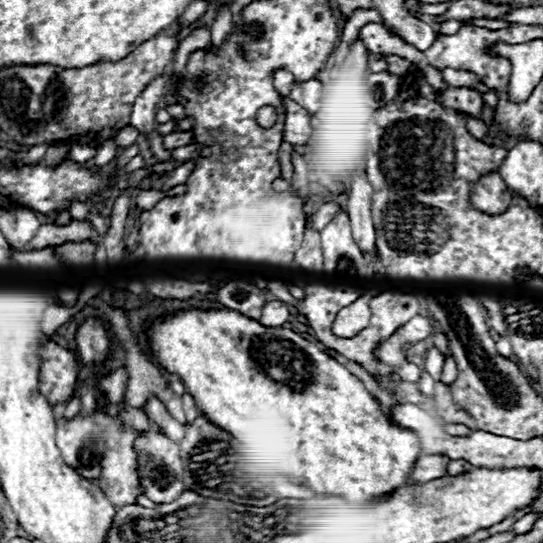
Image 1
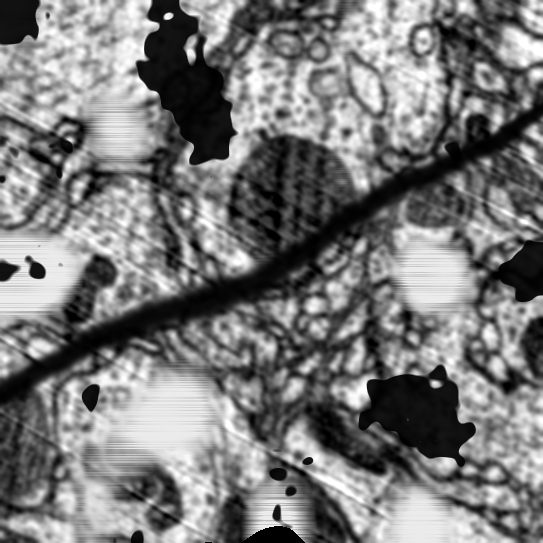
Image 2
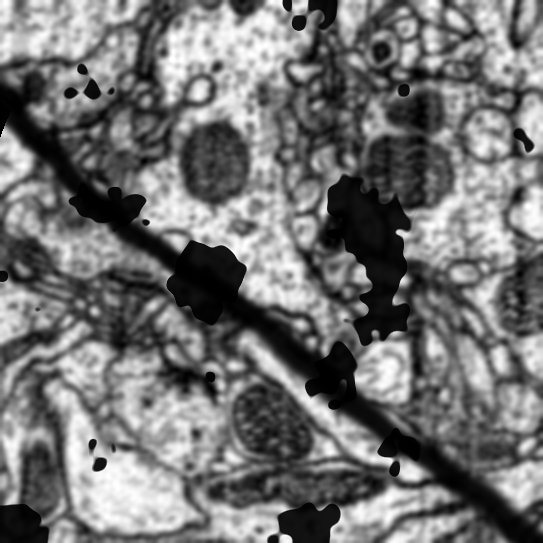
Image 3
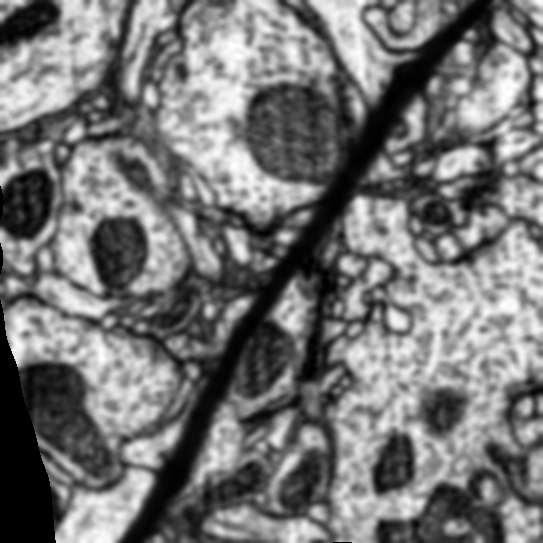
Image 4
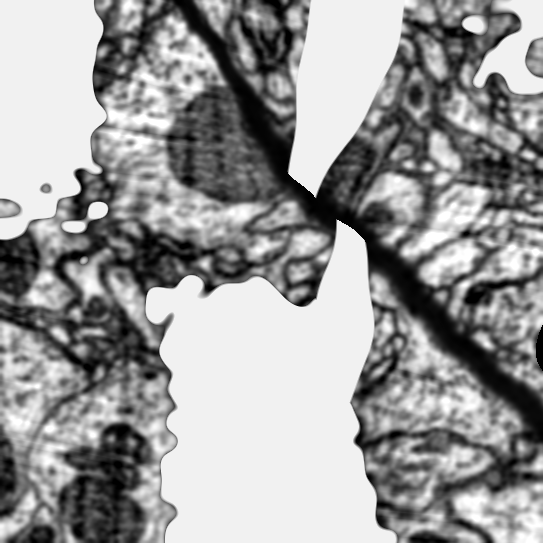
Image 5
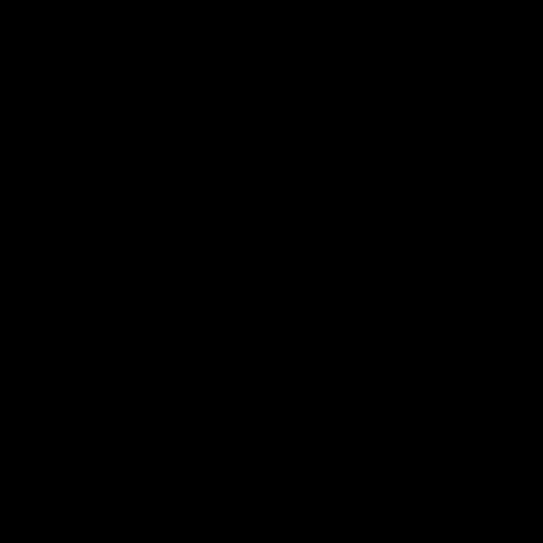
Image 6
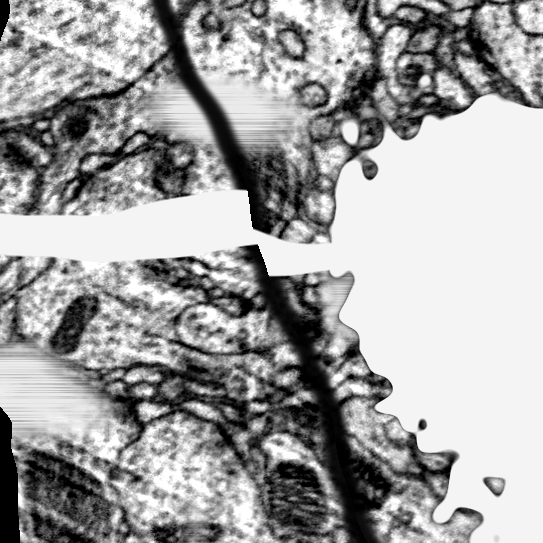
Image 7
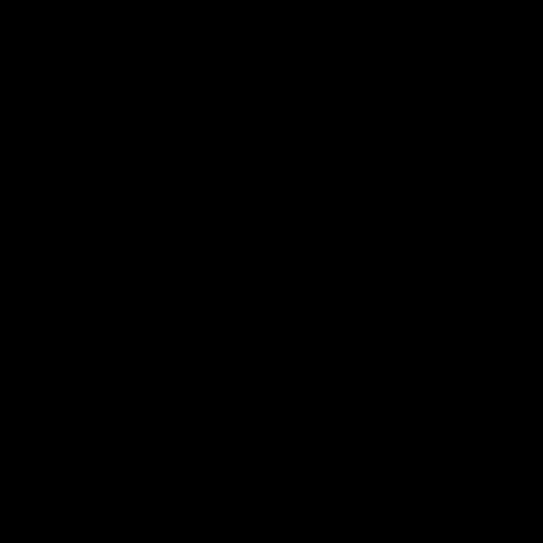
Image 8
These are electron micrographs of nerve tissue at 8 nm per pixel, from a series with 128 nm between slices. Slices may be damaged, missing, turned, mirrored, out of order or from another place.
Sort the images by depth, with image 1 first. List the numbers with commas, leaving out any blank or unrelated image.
1, 3, 7, 2, 5, 4

